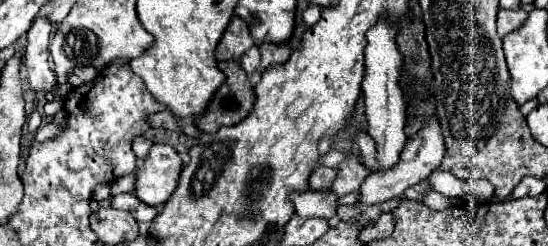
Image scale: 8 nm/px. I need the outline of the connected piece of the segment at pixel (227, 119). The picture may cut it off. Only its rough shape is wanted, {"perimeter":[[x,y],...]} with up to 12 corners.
{"perimeter":[[220,61],[226,79],[194,119],[204,133],[250,113],[254,89],[238,61]]}

